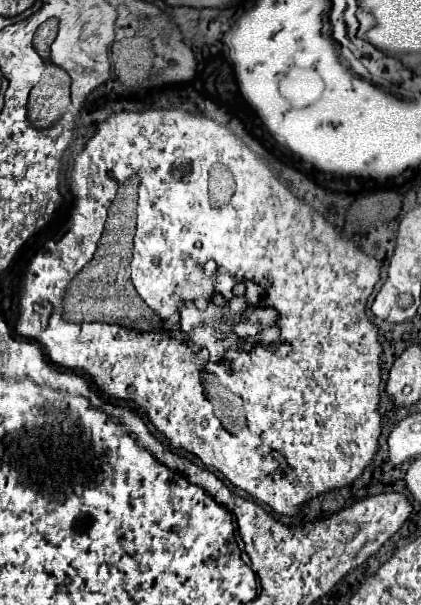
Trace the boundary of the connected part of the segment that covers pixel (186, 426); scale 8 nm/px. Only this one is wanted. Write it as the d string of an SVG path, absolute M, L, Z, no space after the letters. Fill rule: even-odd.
M146 110L146 112L122 112L122 114L114 114L110 116L104 124L98 126L96 134L90 138L90 142L86 144L86 148L82 150L82 154L76 158L76 166L74 166L74 172L72 172L72 190L74 194L80 194L80 198L76 198L76 206L72 210L72 226L70 230L64 234L64 238L60 238L54 246L54 250L48 250L48 252L42 252L42 254L36 254L26 270L26 278L24 278L24 294L20 298L20 318L18 318L18 324L16 324L16 330L18 334L26 336L26 338L34 338L36 342L40 342L50 360L64 366L64 368L70 368L70 370L82 370L82 372L88 372L94 382L102 388L102 392L110 398L130 398L134 400L138 406L142 406L148 414L148 418L152 420L152 424L170 440L172 446L182 446L184 450L196 454L204 464L208 466L214 466L216 470L220 470L234 486L246 490L248 494L252 494L256 500L268 504L270 508L274 508L278 514L296 514L298 512L298 506L304 504L306 500L326 492L326 490L334 490L334 488L340 488L340 486L346 486L346 484L352 484L360 474L362 470L370 464L370 460L374 458L376 454L376 448L378 448L378 436L380 436L380 414L378 414L378 404L380 404L380 342L378 342L378 330L376 326L368 320L366 316L366 300L368 296L372 294L376 282L380 280L380 272L378 272L378 262L360 252L358 246L352 242L352 240L346 240L342 238L316 210L312 210L308 204L302 204L302 200L298 200L270 170L268 166L244 144L240 142L228 128L220 126L218 122L214 120L208 120L208 118L200 118L200 116L192 116L188 112L182 112L182 110ZM218 170L226 170L226 174L222 174L222 178L218 176ZM136 176L140 180L138 184L138 206L136 206L136 234L134 234L134 256L131 260L131 275L130 280L134 284L134 288L137 293L142 296L142 299L146 302L154 312L158 312L163 319L171 320L171 323L175 324L169 331L168 338L164 338L164 334L154 334L154 332L140 332L140 330L134 330L131 328L122 328L116 324L106 324L100 322L68 322L68 320L62 320L62 298L64 298L64 290L66 290L66 284L82 270L82 266L86 266L90 260L92 260L92 254L96 252L96 244L104 232L104 226L106 226L106 214L108 214L108 208L110 204L114 202L114 196L118 192L118 188L124 184L124 180ZM212 198L222 198L222 210L212 210L211 207L216 207L212 204ZM208 260L214 260L218 264L218 272L220 274L230 274L236 278L238 284L244 284L246 280L250 280L246 283L246 293L243 296L234 296L230 299L229 304L225 307L215 306L216 302L222 294L216 292L216 280L212 276L208 276L204 272L204 264ZM166 264L172 264L172 272L166 270ZM44 300L48 300L50 304L56 302L56 306L52 308L52 316L48 320L48 324L40 324L40 314L34 310L38 304L44 304ZM232 313L247 313L246 321L250 324L246 324L242 318L236 318L236 320L230 320L236 324L236 332L242 336L242 338L252 338L252 334L258 334L258 326L252 326L256 323L260 325L260 333L257 335L257 339L261 339L264 342L254 342L254 344L248 344L244 346L246 350L242 350L242 346L231 346L232 337L237 337L234 326L223 324L223 331L225 337L216 341L214 331L211 328L196 328L192 330L192 326L198 325L200 322L205 321L208 318L215 319L219 322L229 320L232 318ZM180 332L186 334L186 345L179 342ZM214 372L218 374L219 381L225 381L225 386L228 387L224 390L224 394L220 396L220 400L208 400L206 398L206 392L204 392L204 386L201 382L201 373Z

